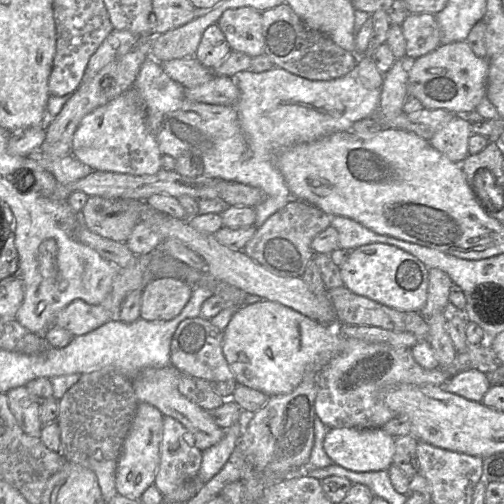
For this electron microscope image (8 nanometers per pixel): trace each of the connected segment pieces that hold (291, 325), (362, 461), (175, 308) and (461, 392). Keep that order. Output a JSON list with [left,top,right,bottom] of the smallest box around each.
[[223,300,342,397],[324,428,395,472],[140,278,193,321],[440,369,491,402]]

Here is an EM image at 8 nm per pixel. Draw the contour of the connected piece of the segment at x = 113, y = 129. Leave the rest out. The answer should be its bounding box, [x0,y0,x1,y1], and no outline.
[71,87,162,176]

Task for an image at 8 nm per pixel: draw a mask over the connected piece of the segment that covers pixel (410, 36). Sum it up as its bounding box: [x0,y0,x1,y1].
[401,14,441,60]

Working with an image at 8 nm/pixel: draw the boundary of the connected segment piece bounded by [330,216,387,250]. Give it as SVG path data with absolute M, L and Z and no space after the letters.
M334 216L330 226L338 231L339 248L341 249L353 250L371 243L387 244L383 238L380 241L381 234L377 234L357 221L344 216Z

